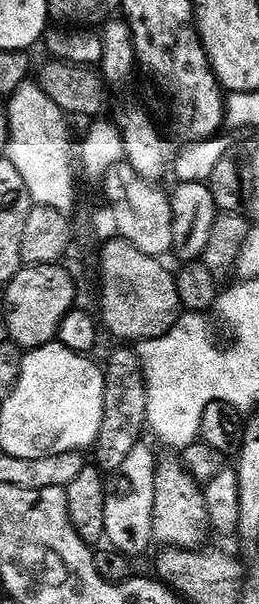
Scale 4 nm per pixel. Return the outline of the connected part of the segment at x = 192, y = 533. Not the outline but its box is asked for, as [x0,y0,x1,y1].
[152,457,212,550]

